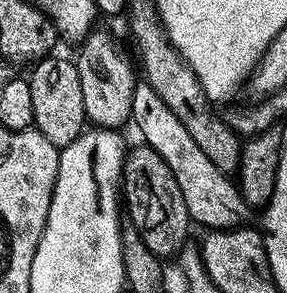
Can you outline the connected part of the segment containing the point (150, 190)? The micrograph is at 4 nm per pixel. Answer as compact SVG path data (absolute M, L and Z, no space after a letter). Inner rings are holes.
M144 142L138 145L134 152L132 149L126 155L123 173L123 200L128 205L128 223L151 255L160 258L176 257L186 247L185 239L191 229L187 202L183 202L183 190L179 190L179 182L175 182L171 166L159 158L156 150ZM129 204L133 205L129 208Z

